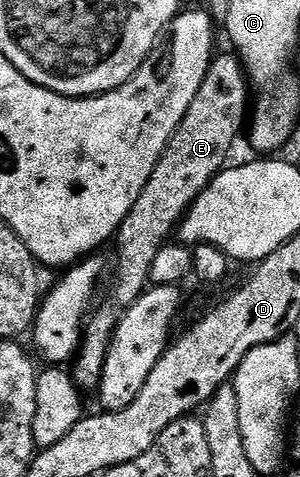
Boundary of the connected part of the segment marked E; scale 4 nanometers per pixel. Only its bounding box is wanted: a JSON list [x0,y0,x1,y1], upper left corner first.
[71,54,251,392]

